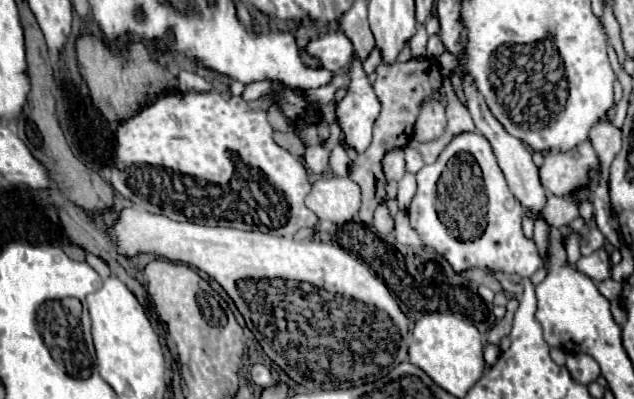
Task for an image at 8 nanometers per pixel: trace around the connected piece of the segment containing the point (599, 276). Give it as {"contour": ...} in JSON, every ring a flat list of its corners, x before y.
{"contour":[[597,250,597,252,593,252,591,256,581,256,579,262,575,264,575,268,577,268,581,274,589,276,589,278,595,280,595,282,603,282,607,276,611,276,611,274,607,274,607,266,611,268,609,254,607,254,605,250]]}

